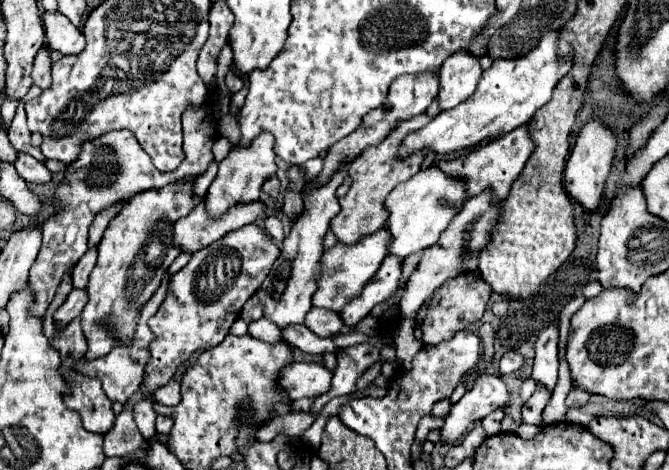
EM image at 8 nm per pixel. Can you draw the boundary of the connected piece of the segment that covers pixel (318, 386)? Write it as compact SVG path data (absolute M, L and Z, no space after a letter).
M306 362L286 364L278 376L282 392L292 400L320 396L330 390L330 382L332 374L322 364L306 364Z

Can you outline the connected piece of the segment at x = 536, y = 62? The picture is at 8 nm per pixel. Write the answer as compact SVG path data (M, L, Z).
M548 32L544 40L524 58L516 60L494 60L494 64L482 72L482 78L478 80L478 86L474 94L464 100L464 104L458 104L456 108L448 112L440 112L436 118L432 118L424 128L412 132L410 136L404 138L398 150L398 158L404 160L412 156L416 150L426 150L434 152L438 156L452 154L464 148L478 146L480 142L496 140L508 132L512 132L518 126L524 126L534 112L544 106L552 90L556 88L558 80L570 70L572 58L560 58L556 48L558 48L558 36L560 32Z

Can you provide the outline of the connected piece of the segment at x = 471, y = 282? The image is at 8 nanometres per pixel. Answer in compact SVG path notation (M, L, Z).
M478 270L464 272L456 278L446 280L442 286L434 290L434 294L424 302L424 306L416 314L416 328L422 330L422 342L424 344L440 344L442 340L450 340L456 332L464 330L468 324L480 322L486 302L492 294L492 288L480 278Z

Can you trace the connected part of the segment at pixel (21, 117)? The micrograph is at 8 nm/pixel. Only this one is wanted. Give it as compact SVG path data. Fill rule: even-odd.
M24 102L18 104L16 108L16 116L14 116L14 122L8 130L8 138L12 142L12 146L18 150L18 152L28 152L30 156L34 156L36 160L40 162L46 162L46 156L40 152L40 148L34 148L30 144L30 130L26 126L26 112L24 112Z

